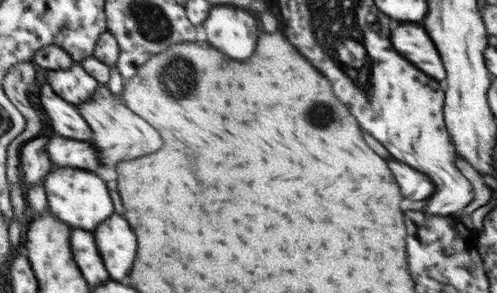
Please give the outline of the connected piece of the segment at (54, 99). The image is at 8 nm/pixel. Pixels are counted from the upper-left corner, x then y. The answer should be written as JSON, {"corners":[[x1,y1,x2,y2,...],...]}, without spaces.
{"corners":[[43,85,41,102,48,112,51,126,56,130,56,134,74,140,90,140,95,136,95,130,79,107,59,95,52,85]]}

